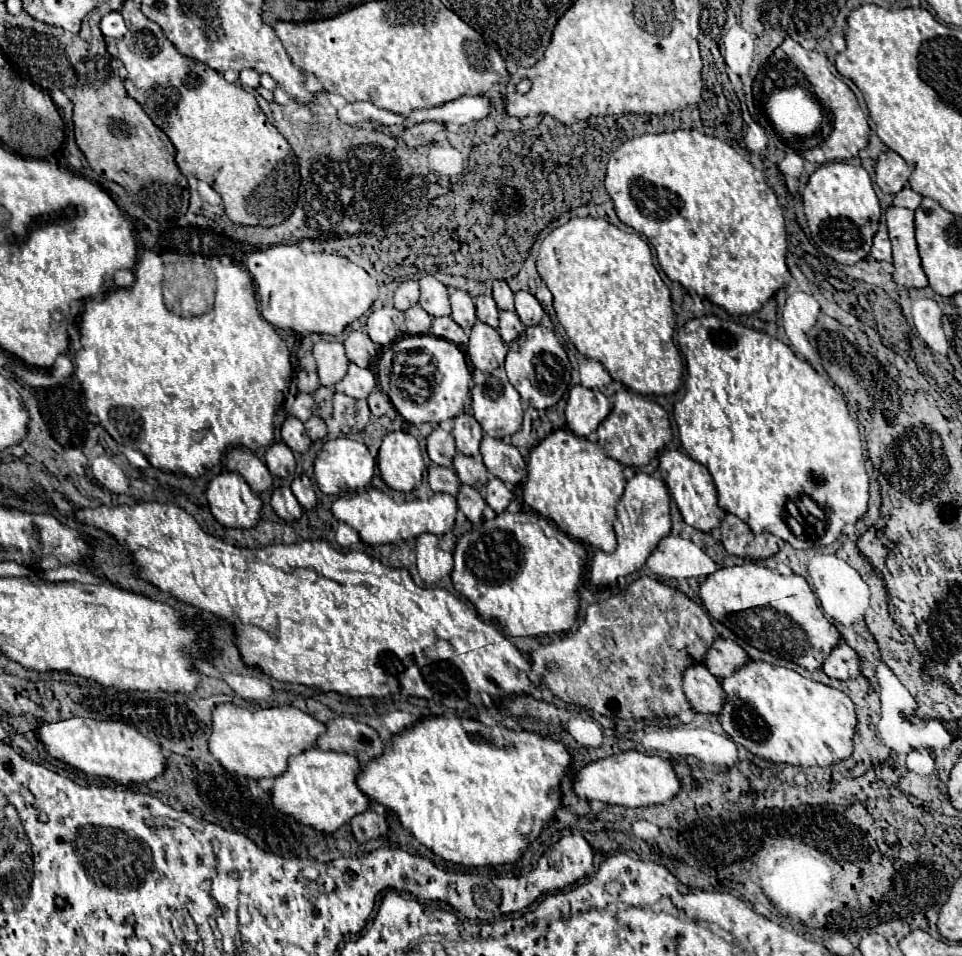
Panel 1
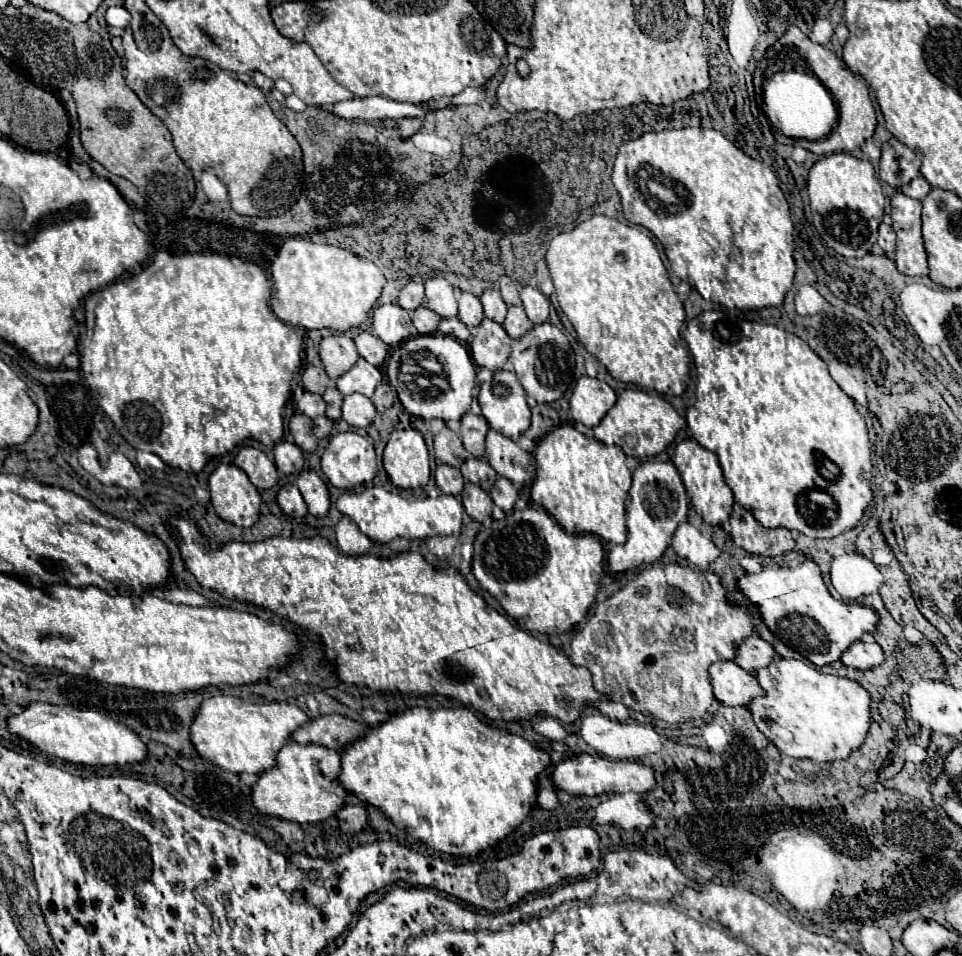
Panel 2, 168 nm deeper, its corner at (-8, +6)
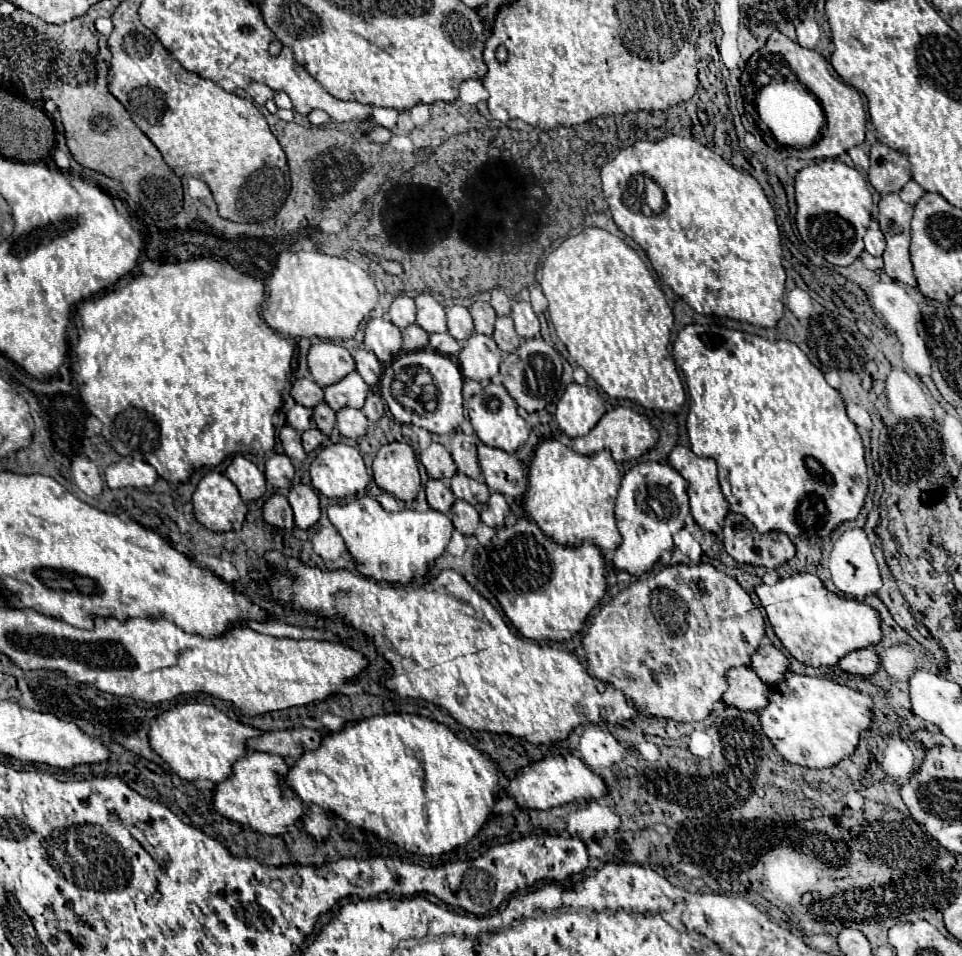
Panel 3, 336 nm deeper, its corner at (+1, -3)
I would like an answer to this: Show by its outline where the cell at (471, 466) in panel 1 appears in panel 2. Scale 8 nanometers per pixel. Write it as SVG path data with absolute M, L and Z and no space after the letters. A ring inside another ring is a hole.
M468 457L464 461L464 465L460 467L462 477L474 485L480 485L484 491L490 491L490 487L496 481L496 471L490 467L490 463L486 459L476 459L476 457Z

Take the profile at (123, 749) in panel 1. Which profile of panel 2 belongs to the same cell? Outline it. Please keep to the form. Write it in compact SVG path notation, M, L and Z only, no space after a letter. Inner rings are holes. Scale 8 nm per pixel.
M30 703L24 707L22 713L12 715L6 719L8 731L18 735L38 747L40 751L60 757L68 763L82 763L82 765L124 765L124 763L138 763L146 757L146 745L128 729L96 713L94 709L72 709L70 705L50 705L50 703Z

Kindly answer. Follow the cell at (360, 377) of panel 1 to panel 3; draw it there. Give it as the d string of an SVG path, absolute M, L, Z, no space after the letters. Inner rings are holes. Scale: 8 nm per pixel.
M351 372L343 380L325 388L325 402L333 410L341 410L343 406L361 408L367 392L369 392L369 386L363 382L363 378L357 372Z

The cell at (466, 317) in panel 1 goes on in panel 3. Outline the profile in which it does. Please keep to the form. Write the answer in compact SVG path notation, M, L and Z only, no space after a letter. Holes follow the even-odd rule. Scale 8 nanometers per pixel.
M447 306L447 326L449 326L449 334L459 340L465 342L473 332L473 318L469 314L469 310L465 306Z

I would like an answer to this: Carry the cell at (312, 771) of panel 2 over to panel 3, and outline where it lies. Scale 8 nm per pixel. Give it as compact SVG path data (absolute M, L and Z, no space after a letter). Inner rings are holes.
M251 750L245 758L237 760L233 766L233 774L217 784L213 806L219 814L239 824L247 824L261 834L285 834L291 826L299 824L299 818L307 812L305 802L285 786L285 776L291 766L285 758L277 754Z

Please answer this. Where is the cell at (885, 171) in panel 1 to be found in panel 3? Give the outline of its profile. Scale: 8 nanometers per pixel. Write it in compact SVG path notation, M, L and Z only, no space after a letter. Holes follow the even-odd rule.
M877 142L869 156L869 182L879 194L895 194L911 180L911 162L907 162L897 150Z

